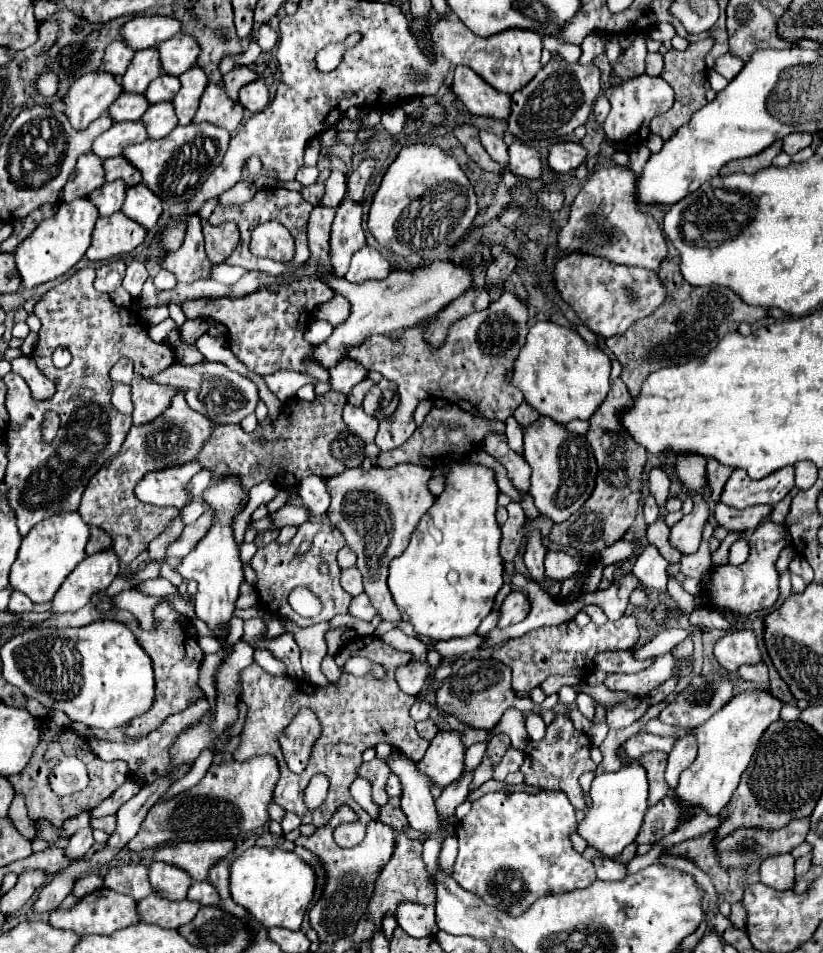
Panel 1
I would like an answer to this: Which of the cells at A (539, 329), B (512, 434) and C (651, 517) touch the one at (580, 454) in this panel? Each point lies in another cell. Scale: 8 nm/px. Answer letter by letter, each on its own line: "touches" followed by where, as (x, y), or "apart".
A: touches (552, 419)
B: touches (523, 441)
C: apart

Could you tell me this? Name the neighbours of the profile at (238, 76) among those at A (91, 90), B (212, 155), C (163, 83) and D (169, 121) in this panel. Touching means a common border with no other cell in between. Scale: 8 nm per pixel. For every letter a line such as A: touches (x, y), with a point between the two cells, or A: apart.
A: apart
B: apart
C: apart
D: apart

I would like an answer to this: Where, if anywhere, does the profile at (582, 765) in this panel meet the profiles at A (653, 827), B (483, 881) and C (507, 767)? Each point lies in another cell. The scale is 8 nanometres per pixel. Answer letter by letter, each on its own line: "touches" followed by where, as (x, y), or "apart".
A: apart
B: touches (564, 793)
C: touches (522, 760)

